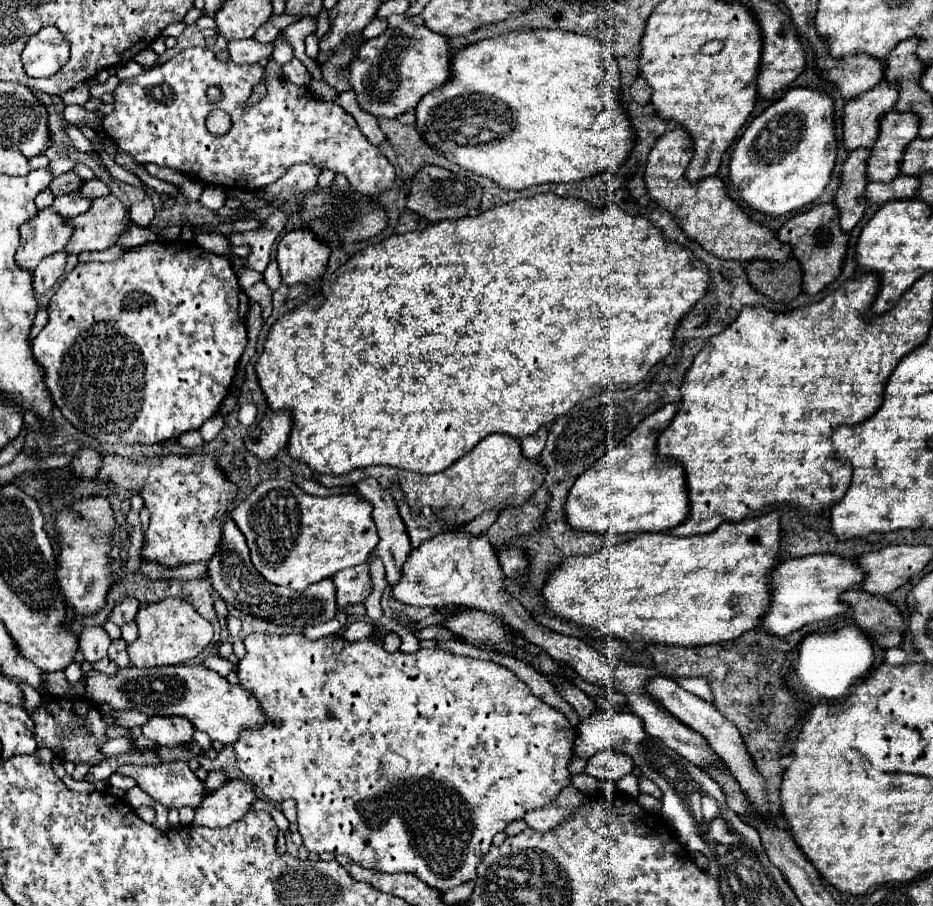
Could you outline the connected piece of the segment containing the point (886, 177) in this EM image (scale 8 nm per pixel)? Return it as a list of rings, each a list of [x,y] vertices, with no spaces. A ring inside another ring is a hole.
[[[897,110],[885,114],[867,164],[871,182],[891,182],[897,178],[905,146],[917,138],[917,130],[917,114],[897,114]]]

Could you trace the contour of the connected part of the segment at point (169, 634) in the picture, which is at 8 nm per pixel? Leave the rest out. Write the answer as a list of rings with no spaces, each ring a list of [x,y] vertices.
[[[165,598],[153,604],[141,606],[135,622],[139,626],[139,638],[133,644],[129,644],[127,652],[129,652],[131,664],[137,668],[183,664],[199,656],[213,638],[213,626],[189,602],[181,598]]]

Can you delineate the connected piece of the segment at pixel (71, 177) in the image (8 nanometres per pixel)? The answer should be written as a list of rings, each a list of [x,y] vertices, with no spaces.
[[[67,172],[67,174],[53,178],[51,184],[49,184],[49,190],[57,198],[57,196],[63,196],[63,194],[69,194],[69,192],[77,192],[81,188],[81,182],[83,180],[75,172]]]

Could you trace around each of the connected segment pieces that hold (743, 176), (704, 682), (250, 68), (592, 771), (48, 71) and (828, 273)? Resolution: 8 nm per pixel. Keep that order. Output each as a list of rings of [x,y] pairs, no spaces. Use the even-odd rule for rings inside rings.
[[[797,86],[789,88],[747,126],[729,162],[731,182],[751,208],[767,216],[783,216],[823,194],[835,166],[835,156],[833,98],[817,88]]]
[[[682,677],[675,680],[677,684],[681,684],[687,692],[693,692],[696,696],[703,698],[707,702],[713,702],[711,688],[709,688],[709,680],[704,677]]]
[[[193,46],[177,52],[165,64],[141,72],[133,80],[123,80],[115,90],[115,110],[103,120],[103,132],[111,142],[115,142],[123,152],[131,154],[139,164],[153,162],[159,166],[177,168],[203,184],[231,190],[261,190],[281,178],[285,170],[297,162],[311,162],[319,168],[325,166],[333,172],[343,172],[351,186],[355,190],[361,190],[361,194],[377,194],[393,188],[395,168],[377,146],[369,144],[369,140],[357,128],[355,118],[347,114],[341,106],[315,98],[307,86],[297,86],[285,78],[269,78],[267,96],[257,106],[245,108],[253,86],[261,80],[265,80],[265,70],[259,64],[241,66],[231,60],[223,62],[211,48]],[[211,86],[221,90],[223,96],[219,102],[209,102],[207,90]],[[213,110],[223,110],[231,116],[231,130],[223,136],[211,134],[205,126],[205,120]]]
[[[601,750],[601,754],[593,754],[589,758],[585,774],[595,776],[597,780],[615,780],[619,782],[623,776],[633,772],[633,758],[625,758],[625,754],[617,754],[617,750]]]
[[[55,26],[41,28],[21,54],[23,68],[33,78],[53,76],[69,58],[69,42],[59,34]]]
[[[819,204],[813,206],[807,212],[801,212],[793,218],[789,218],[781,230],[777,232],[781,242],[787,242],[793,246],[793,256],[801,262],[803,268],[803,292],[817,294],[827,284],[831,284],[841,274],[841,264],[847,252],[849,234],[841,230],[839,226],[839,210],[835,204]]]

